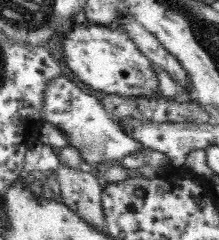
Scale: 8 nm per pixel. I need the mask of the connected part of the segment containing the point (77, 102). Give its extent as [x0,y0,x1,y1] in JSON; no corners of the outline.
[45,76,155,164]

